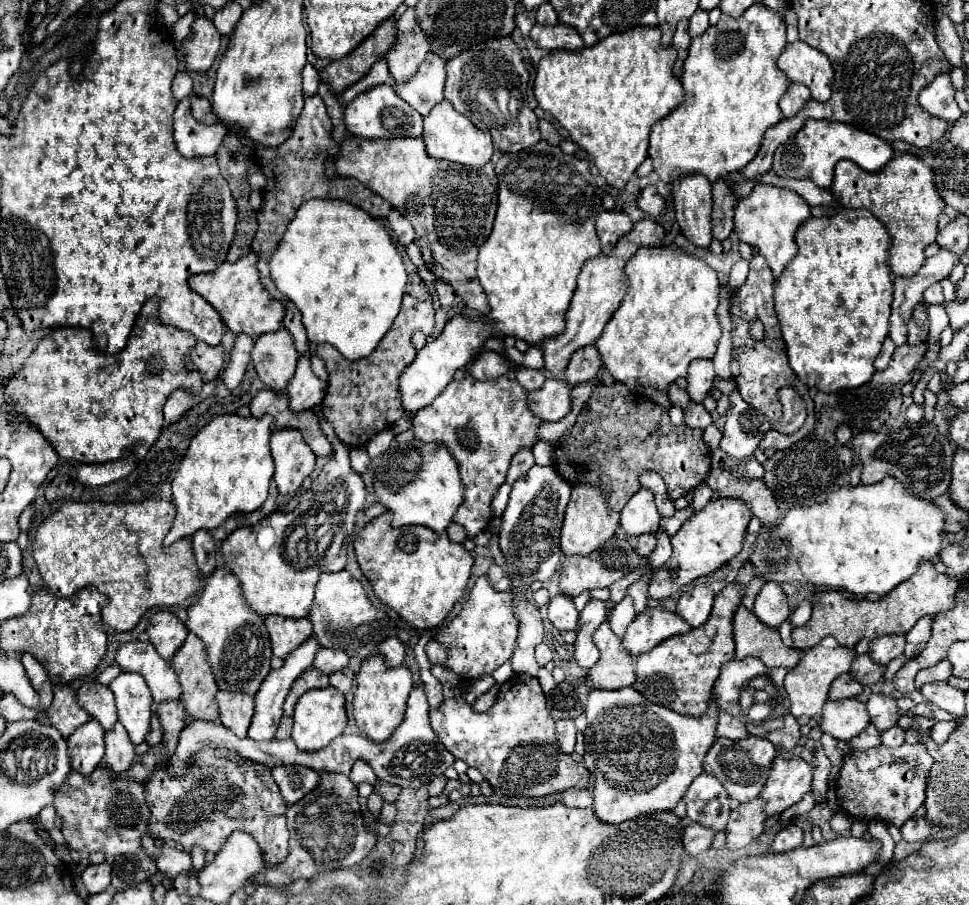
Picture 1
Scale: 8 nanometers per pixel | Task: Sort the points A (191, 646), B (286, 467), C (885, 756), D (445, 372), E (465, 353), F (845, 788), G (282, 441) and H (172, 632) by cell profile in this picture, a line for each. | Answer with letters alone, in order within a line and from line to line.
A
B G
C F
D E
H

